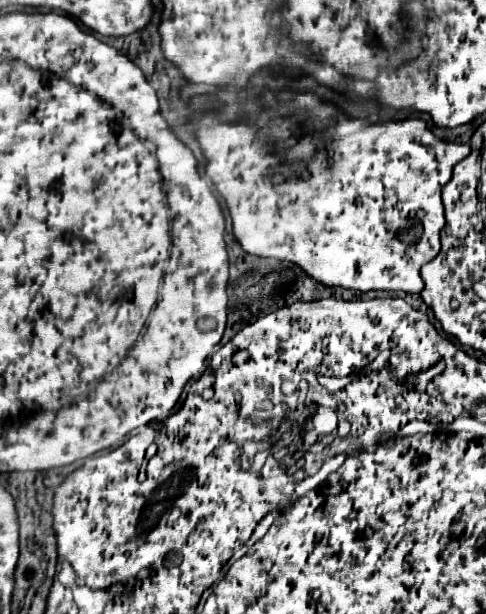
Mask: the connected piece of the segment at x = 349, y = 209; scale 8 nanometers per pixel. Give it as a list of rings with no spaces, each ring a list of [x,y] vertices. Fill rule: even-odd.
[[[333,104],[321,106],[330,106],[333,111],[333,116],[326,116],[324,122],[312,112],[292,114],[306,128],[312,124],[308,130],[322,130],[322,134],[300,138],[290,152],[272,152],[256,136],[228,136],[228,128],[232,130],[236,126],[218,124],[210,114],[204,120],[196,118],[192,122],[198,126],[196,136],[208,158],[206,174],[228,204],[234,236],[244,252],[294,262],[326,286],[360,292],[422,292],[420,268],[440,252],[440,230],[444,228],[442,188],[450,182],[454,166],[470,154],[470,146],[438,140],[422,120],[369,124],[347,117]]]

